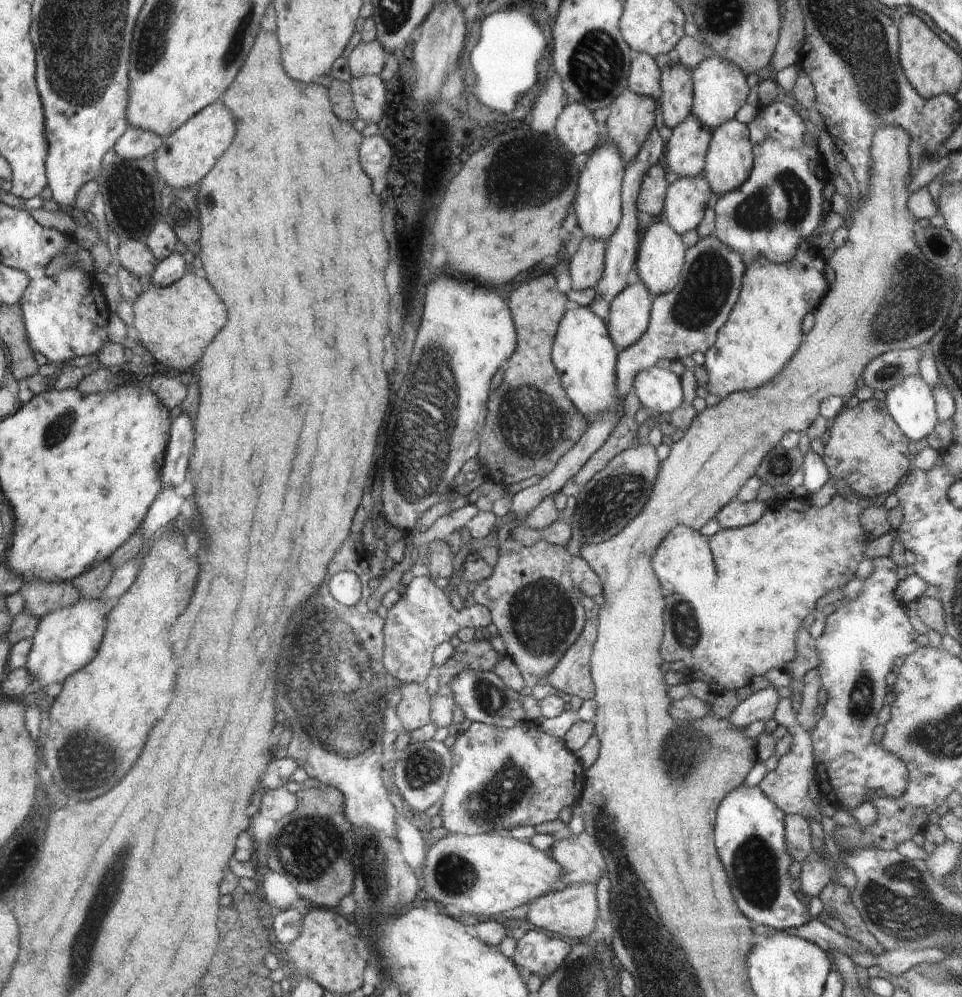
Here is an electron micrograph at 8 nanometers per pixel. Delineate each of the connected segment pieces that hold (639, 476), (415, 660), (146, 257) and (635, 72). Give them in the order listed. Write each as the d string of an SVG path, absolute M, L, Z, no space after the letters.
M643 443L623 450L614 456L604 469L594 474L576 494L577 503L569 522L571 539L566 546L570 553L578 557L583 546L597 545L622 532L627 524L646 508L661 468L662 462L656 455L656 447Z
M428 575L415 577L406 587L406 593L387 610L385 617L384 666L387 666L389 674L404 684L424 682L428 670L432 668L434 648L442 642L448 642L460 628L477 629L490 624L490 611L487 608L476 603L456 610L448 600L446 589L440 590L438 586L434 586L434 580Z
M129 240L120 244L118 250L120 264L138 278L155 272L158 259L147 243Z
M637 53L632 61L631 76L628 77L628 86L636 94L658 98L660 94L660 70L646 53Z

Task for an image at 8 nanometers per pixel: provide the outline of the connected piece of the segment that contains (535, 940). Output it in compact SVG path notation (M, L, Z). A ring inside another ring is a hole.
M538 929L520 933L517 941L513 957L516 966L521 968L521 972L536 974L542 980L552 977L560 970L572 948L566 940Z

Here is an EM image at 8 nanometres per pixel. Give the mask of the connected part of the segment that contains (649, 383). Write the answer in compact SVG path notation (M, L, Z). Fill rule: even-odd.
M654 365L650 369L640 372L635 378L634 392L648 411L655 410L658 414L665 415L674 412L682 405L682 385L680 377L673 373L670 368Z

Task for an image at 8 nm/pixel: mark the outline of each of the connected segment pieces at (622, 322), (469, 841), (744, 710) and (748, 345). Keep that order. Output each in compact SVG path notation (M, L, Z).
M638 279L611 300L606 322L611 326L612 338L618 346L625 349L643 337L651 322L648 320L651 318L650 306L653 304L648 286Z
M449 833L427 847L421 873L426 894L437 903L440 902L440 907L453 906L457 913L470 912L478 916L499 918L500 914L509 915L514 908L534 901L551 890L558 890L563 867L551 857L549 851L539 851L531 843L522 842L511 836L501 836L497 833L483 835Z
M772 684L741 701L726 719L736 728L745 729L752 722L768 722L776 718L777 704L780 696Z
M806 239L797 248L796 254L788 262L775 263L768 258L758 257L744 271L743 285L728 320L719 328L713 345L704 353L709 382L705 386L710 394L724 398L731 392L758 388L774 378L798 350L802 342L802 320L808 312L816 310L818 302L828 292L830 284L826 281L824 268L827 261L818 244Z

